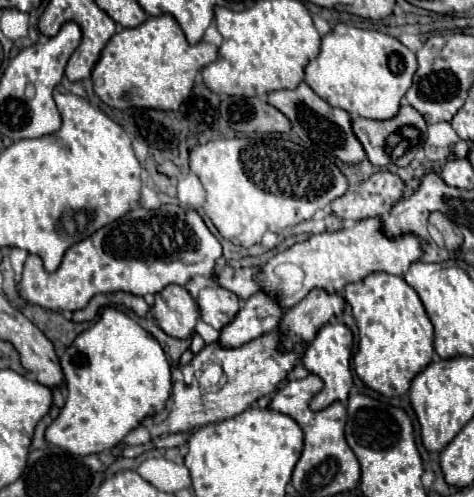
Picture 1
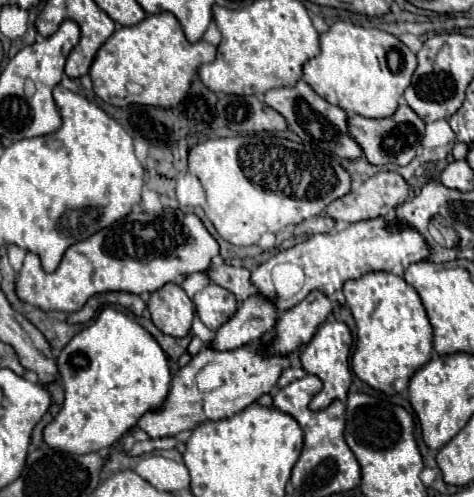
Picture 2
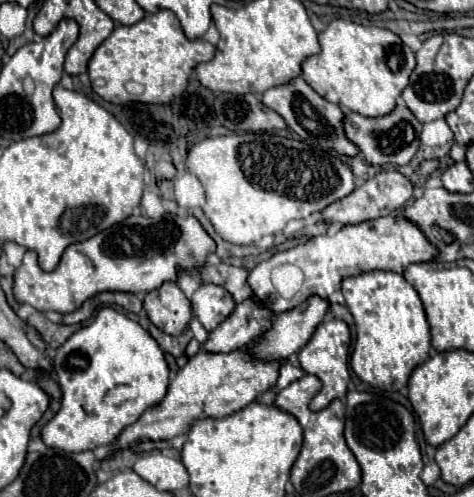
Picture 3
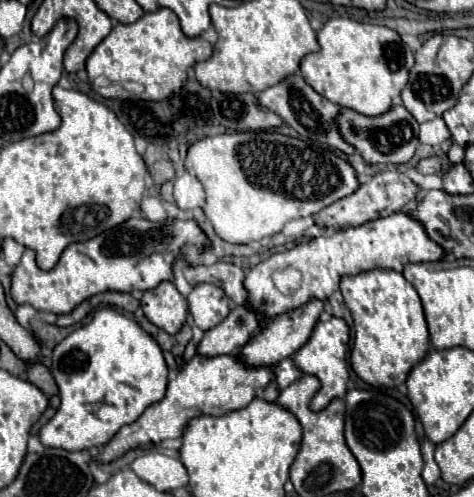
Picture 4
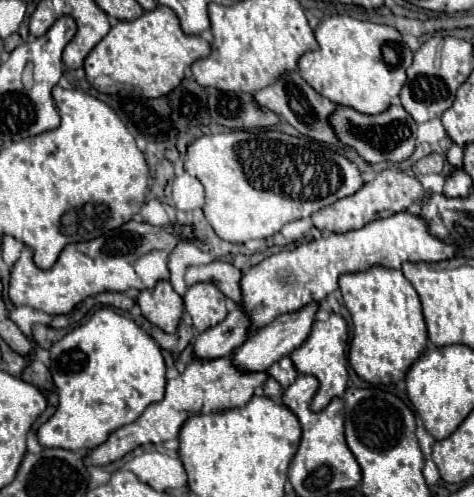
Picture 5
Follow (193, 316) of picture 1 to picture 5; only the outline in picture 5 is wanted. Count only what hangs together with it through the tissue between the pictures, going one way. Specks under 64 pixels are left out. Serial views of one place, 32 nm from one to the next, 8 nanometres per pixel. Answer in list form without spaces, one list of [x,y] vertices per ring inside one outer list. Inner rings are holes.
[[[162,280],[152,290],[142,290],[138,296],[138,306],[142,314],[158,328],[168,334],[178,330],[184,314],[184,298],[174,292],[170,282]]]

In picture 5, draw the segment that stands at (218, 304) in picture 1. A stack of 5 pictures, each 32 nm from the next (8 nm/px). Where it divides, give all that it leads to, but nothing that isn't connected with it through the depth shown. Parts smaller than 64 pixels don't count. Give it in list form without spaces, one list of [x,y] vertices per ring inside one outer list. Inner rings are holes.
[[[194,284],[184,294],[186,312],[192,316],[192,324],[196,330],[204,332],[216,324],[220,324],[228,314],[228,298],[214,284]]]

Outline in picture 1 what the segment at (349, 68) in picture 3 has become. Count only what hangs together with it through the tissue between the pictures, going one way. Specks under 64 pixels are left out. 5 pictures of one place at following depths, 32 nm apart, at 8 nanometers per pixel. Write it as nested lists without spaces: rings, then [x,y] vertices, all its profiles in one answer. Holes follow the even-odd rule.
[[[336,24],[334,30],[322,38],[318,58],[308,62],[304,82],[330,106],[342,108],[350,116],[390,120],[398,114],[400,100],[412,86],[414,72],[416,56],[396,38],[376,30]]]

